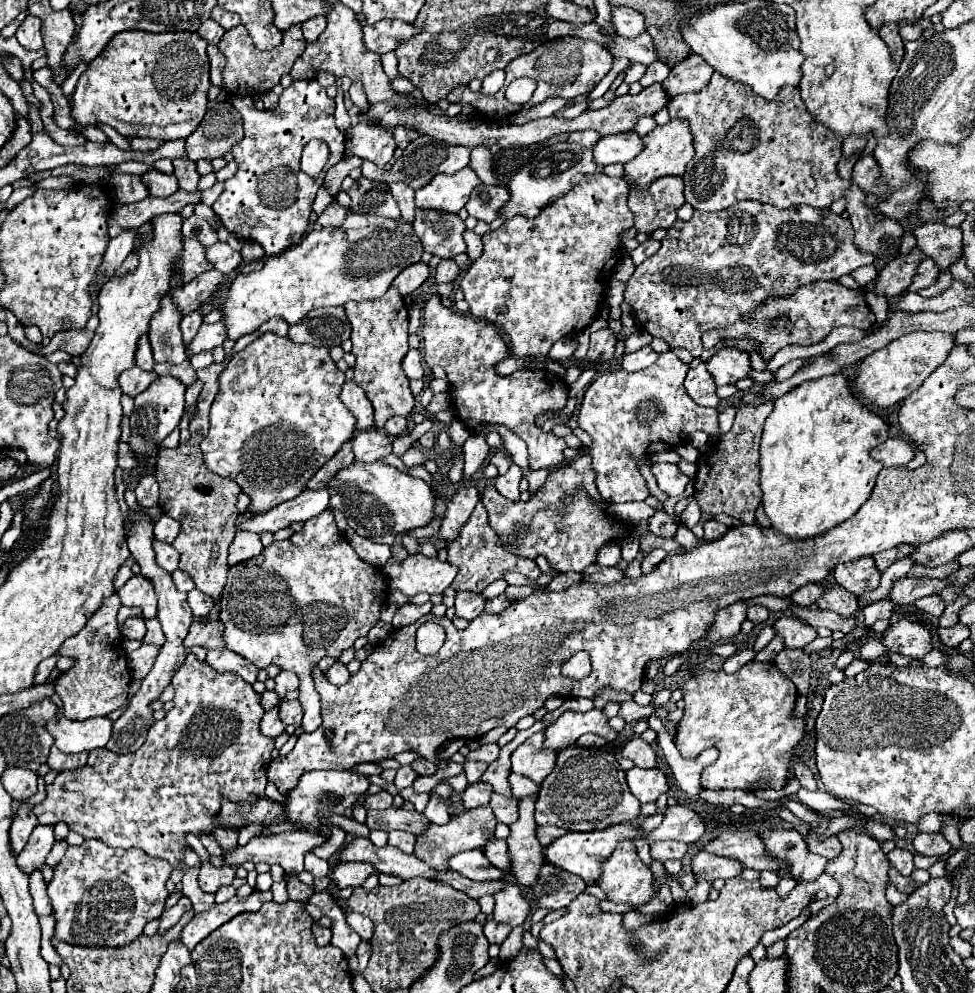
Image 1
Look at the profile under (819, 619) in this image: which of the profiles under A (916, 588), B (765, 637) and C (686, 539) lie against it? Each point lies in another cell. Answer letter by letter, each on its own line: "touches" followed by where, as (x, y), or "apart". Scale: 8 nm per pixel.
A: apart
B: apart
C: apart

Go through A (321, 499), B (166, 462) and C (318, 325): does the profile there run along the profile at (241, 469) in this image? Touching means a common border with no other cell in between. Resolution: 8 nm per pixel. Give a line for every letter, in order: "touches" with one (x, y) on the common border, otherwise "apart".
A: touches (274, 506)
B: touches (207, 434)
C: touches (306, 343)

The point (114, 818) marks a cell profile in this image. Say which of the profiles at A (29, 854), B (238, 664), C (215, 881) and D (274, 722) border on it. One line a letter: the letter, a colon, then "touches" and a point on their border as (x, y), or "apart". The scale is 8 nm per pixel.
A: touches (45, 825)
B: touches (227, 673)
C: touches (199, 883)
D: touches (260, 726)

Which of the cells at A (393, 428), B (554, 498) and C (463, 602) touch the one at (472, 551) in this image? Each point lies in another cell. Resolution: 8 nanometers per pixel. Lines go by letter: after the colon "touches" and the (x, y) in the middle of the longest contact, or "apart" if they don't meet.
A: apart
B: touches (497, 537)
C: touches (469, 590)

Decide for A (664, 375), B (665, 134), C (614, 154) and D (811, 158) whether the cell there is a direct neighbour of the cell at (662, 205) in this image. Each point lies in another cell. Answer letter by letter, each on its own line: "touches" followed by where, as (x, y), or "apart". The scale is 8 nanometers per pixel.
A: apart
B: touches (654, 180)
C: apart
D: touches (683, 189)

